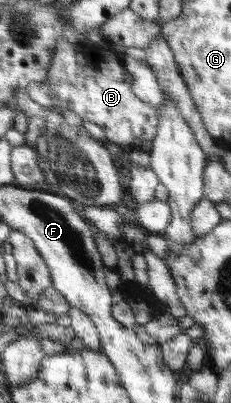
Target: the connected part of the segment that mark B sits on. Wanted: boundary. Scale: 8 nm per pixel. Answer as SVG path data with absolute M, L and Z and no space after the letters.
M60 36L55 41L51 62L48 66L47 81L50 84L40 85L32 82L25 87L25 91L32 101L39 103L42 108L55 109L56 111L74 111L82 117L83 121L92 121L100 125L104 130L106 139L116 143L121 147L149 144L154 139L159 124L159 113L156 107L152 107L148 102L142 101L133 91L129 80L129 71L122 63L102 63L104 57L98 55L84 55L80 53L76 46L73 46L65 36Z

